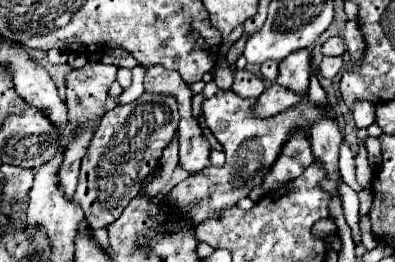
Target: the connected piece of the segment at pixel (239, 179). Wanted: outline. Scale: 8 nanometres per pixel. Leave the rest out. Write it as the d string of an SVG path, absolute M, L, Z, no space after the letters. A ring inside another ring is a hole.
M218 91L214 97L204 99L202 115L208 129L220 141L226 165L222 169L208 167L196 175L190 175L168 193L168 203L172 203L172 207L176 207L176 211L180 211L186 221L198 225L206 217L234 207L250 193L252 187L262 183L264 175L270 171L272 163L278 159L284 143L288 141L288 135L292 135L292 131L304 131L304 135L310 137L312 119L320 119L320 115L324 115L320 107L312 107L312 103L300 101L296 107L290 107L284 113L278 113L270 119L260 119L254 115L256 105L258 99L244 99L234 91Z

